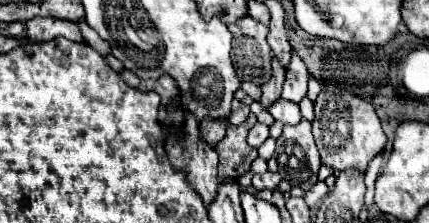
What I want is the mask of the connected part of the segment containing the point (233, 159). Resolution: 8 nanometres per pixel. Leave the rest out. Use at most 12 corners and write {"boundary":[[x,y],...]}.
{"boundary":[[250,113],[240,126],[227,126],[215,146],[219,176],[241,178],[258,157],[247,143],[257,118]]}

